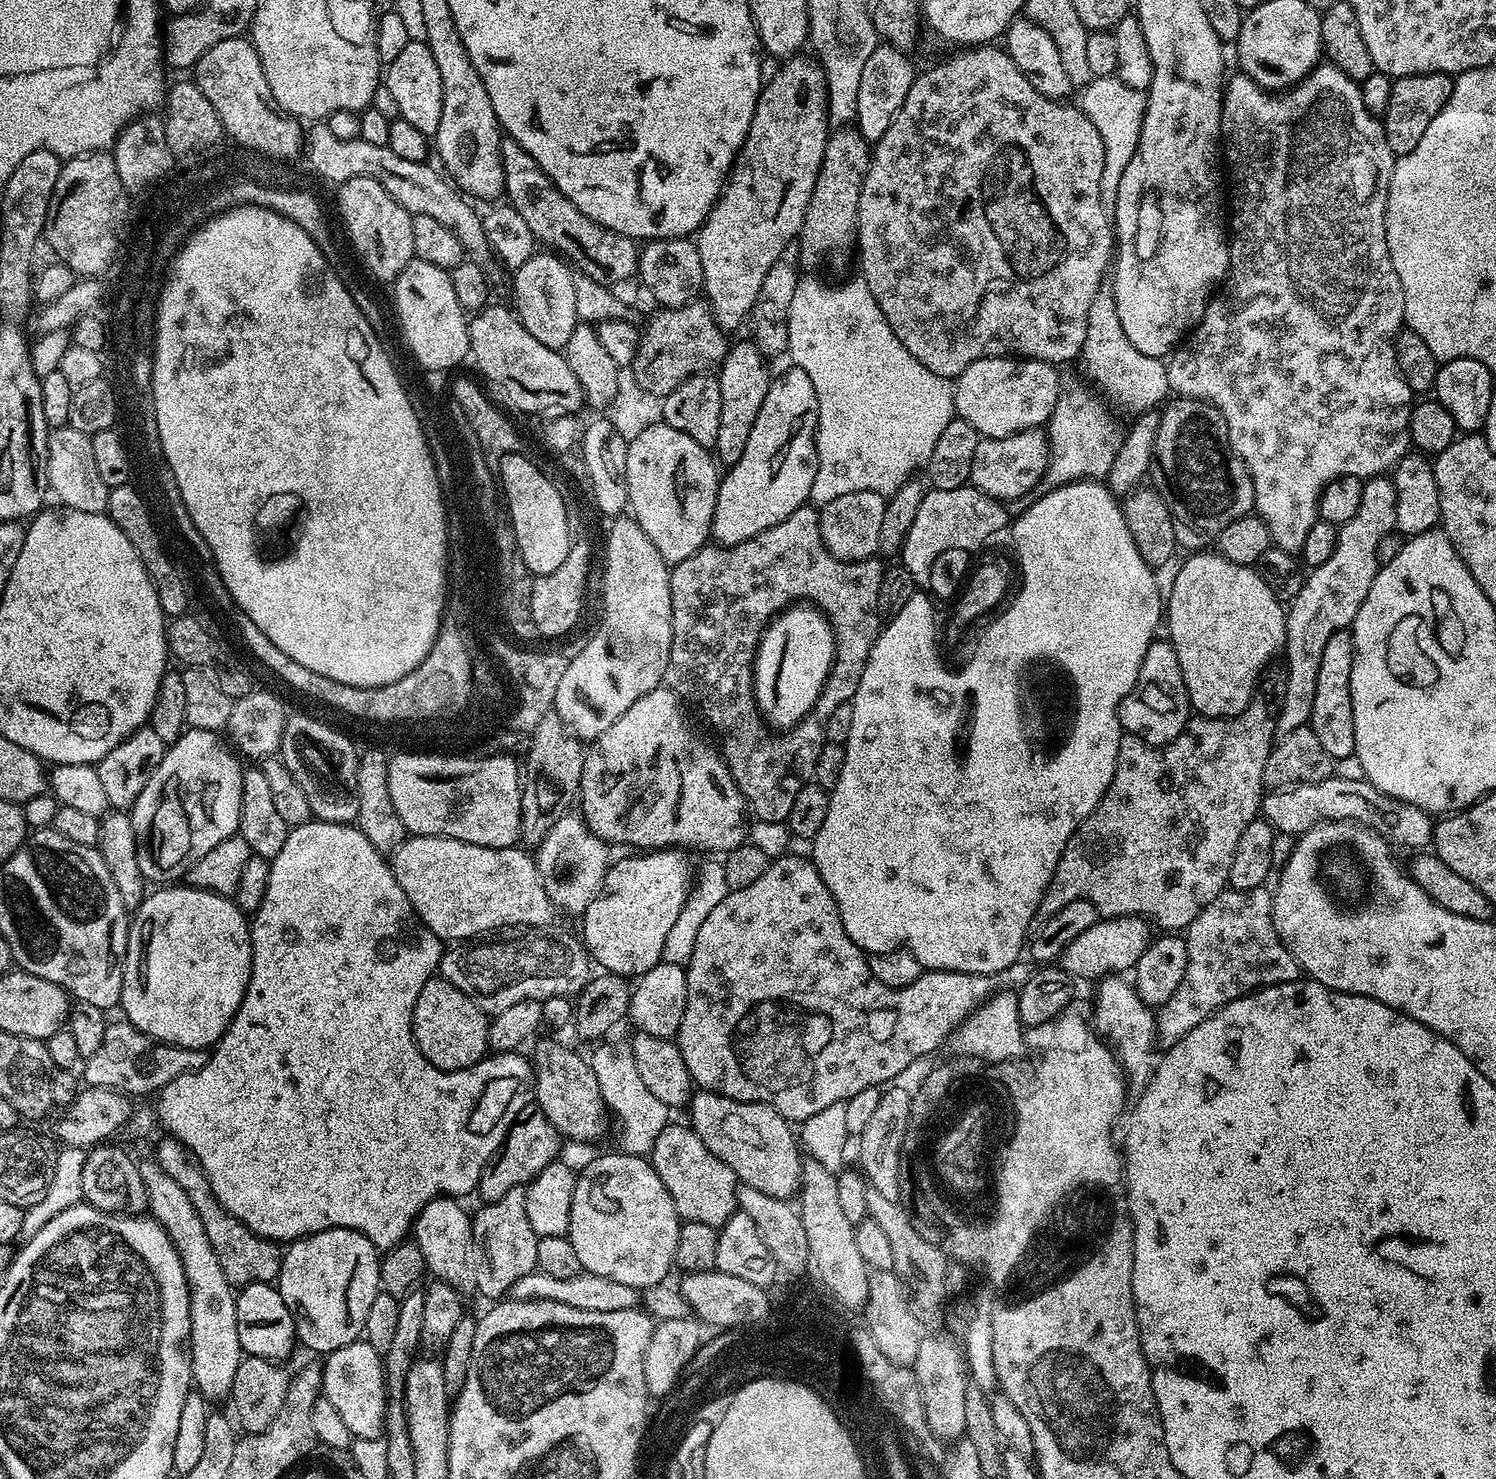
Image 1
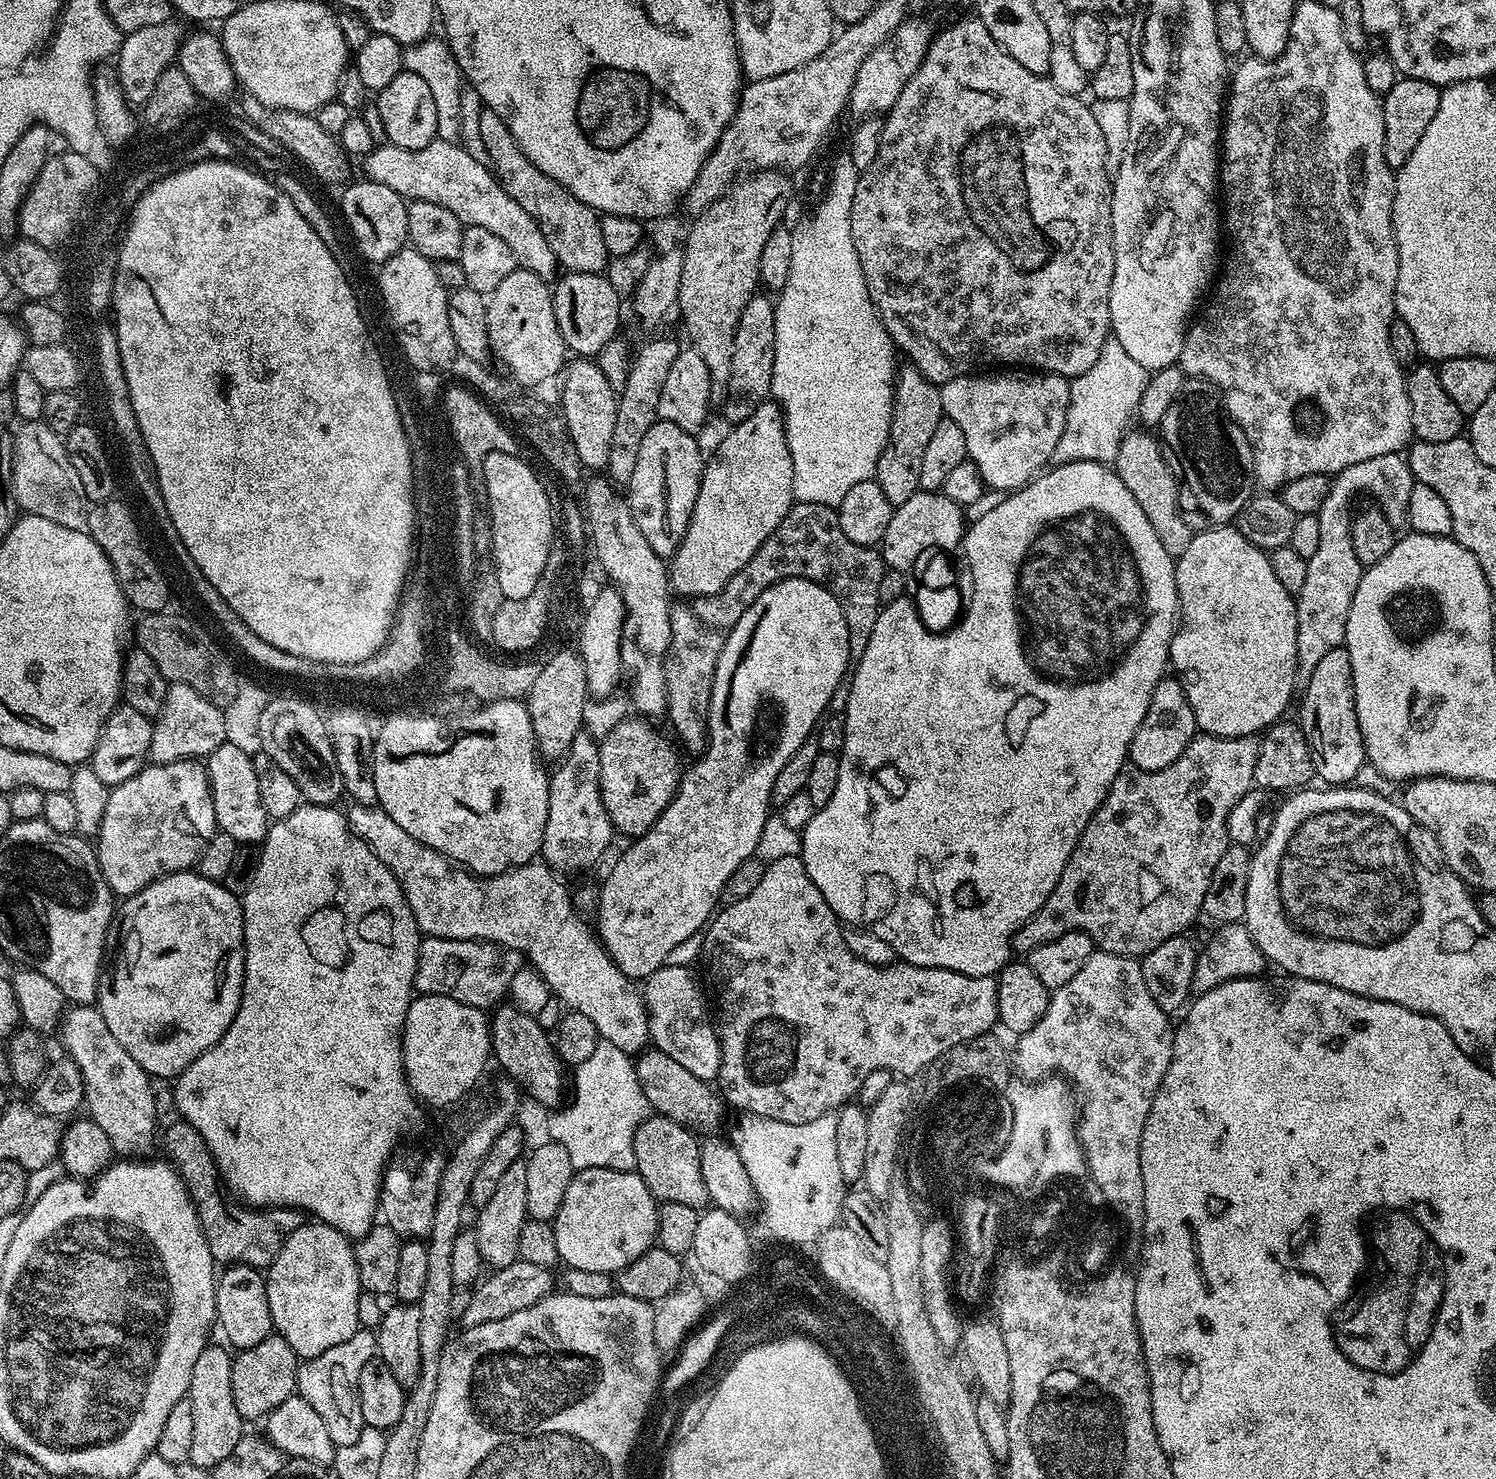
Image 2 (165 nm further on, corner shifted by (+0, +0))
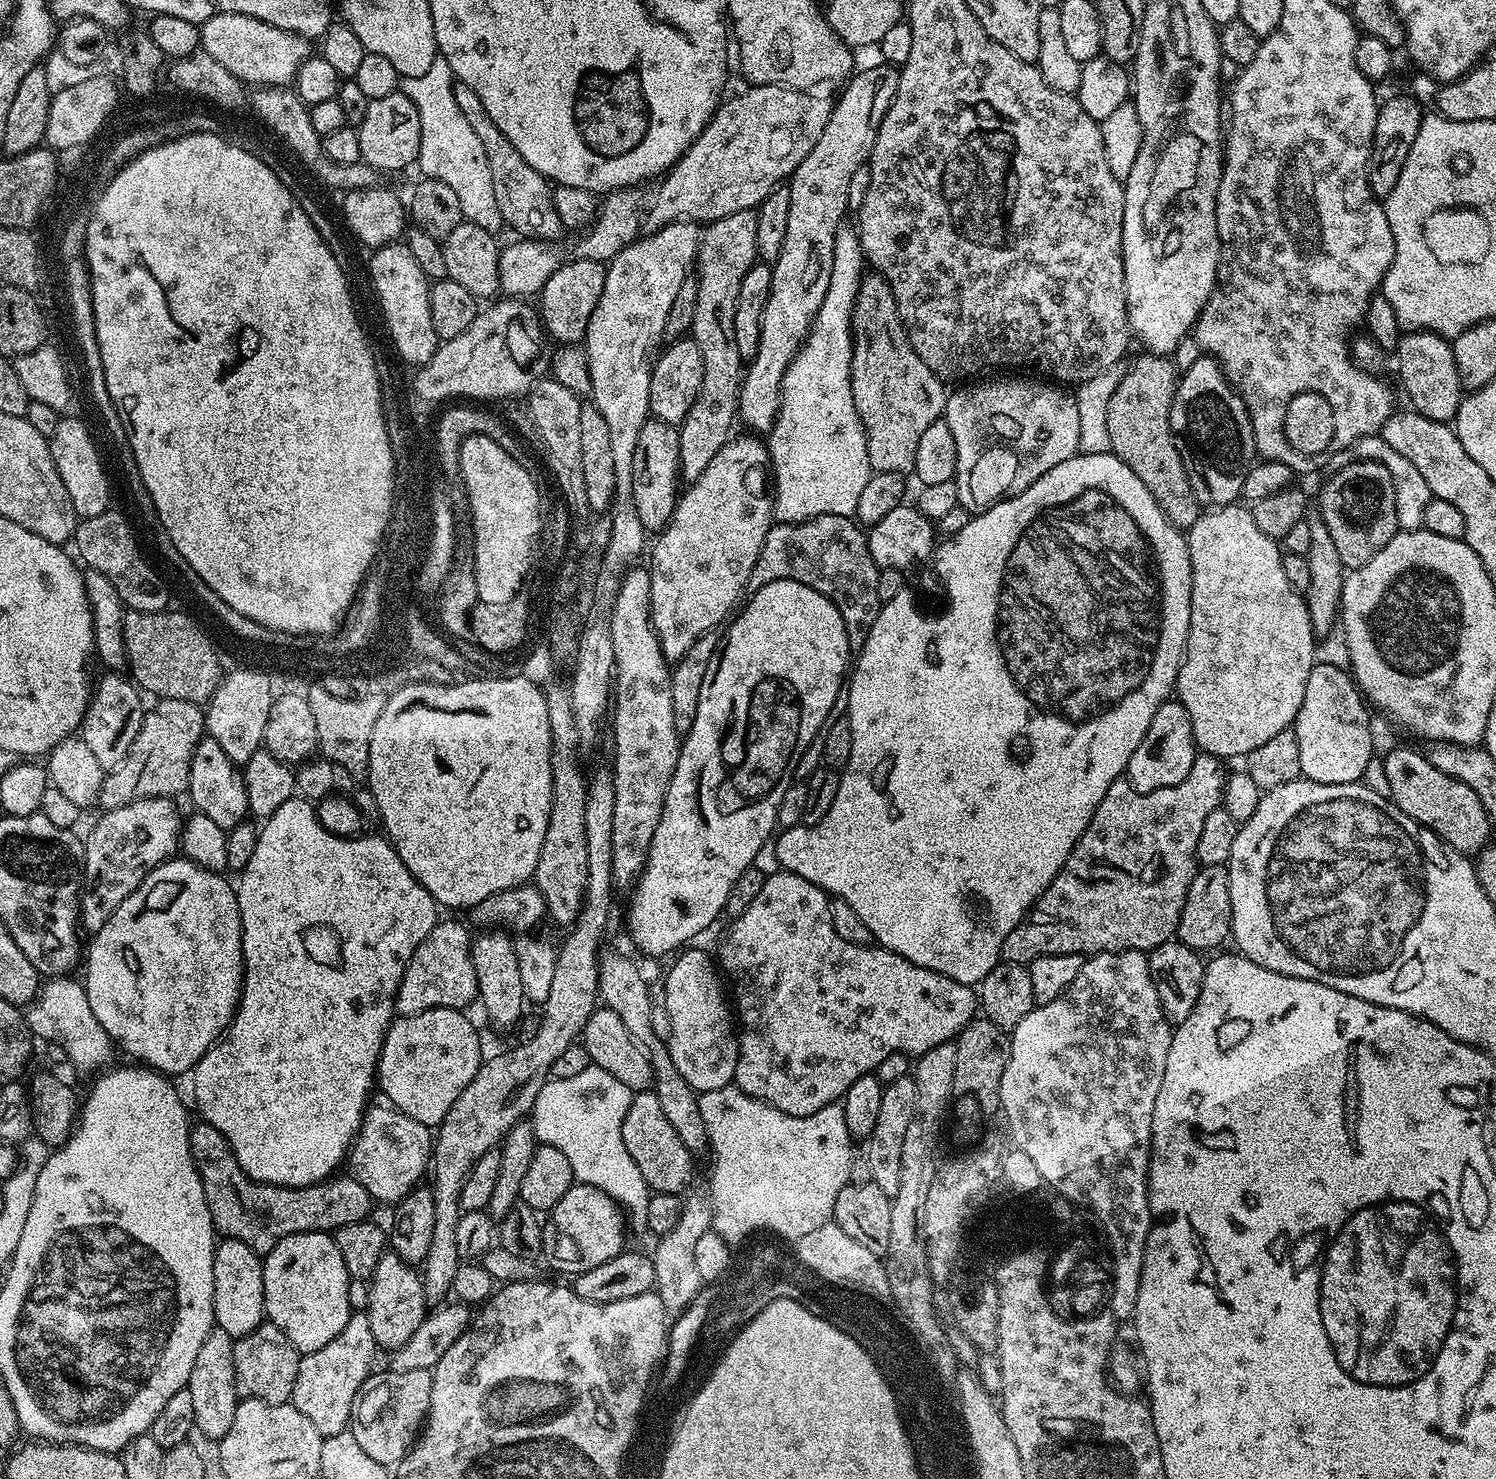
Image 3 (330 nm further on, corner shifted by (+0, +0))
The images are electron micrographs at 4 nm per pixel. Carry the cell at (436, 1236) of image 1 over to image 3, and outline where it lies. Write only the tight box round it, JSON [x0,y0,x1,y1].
[346,1106,434,1206]

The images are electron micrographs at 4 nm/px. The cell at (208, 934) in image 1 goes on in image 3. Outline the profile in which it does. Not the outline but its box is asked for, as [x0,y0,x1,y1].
[82,858,244,1078]

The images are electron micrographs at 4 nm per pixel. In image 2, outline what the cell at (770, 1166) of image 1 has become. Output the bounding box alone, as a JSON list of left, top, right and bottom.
[634,1046,726,1134]

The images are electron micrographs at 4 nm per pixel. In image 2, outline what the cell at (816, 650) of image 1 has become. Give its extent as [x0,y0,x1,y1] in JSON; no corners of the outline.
[594,578,851,981]

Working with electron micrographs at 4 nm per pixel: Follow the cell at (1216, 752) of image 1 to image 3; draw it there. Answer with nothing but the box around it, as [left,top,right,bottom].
[1000,755,1226,966]

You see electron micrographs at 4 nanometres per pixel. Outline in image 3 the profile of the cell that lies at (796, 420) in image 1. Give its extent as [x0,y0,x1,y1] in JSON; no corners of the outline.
[650,435,774,662]

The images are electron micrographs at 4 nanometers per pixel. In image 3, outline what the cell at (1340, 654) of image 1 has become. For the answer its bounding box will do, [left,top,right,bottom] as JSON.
[1296,662,1374,784]

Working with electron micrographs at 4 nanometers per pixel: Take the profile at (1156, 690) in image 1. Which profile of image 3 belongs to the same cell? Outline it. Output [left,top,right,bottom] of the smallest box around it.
[1126,698,1197,792]

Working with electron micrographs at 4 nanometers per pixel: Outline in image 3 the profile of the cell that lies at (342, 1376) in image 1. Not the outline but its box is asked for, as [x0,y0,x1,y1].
[290,1311,378,1436]

